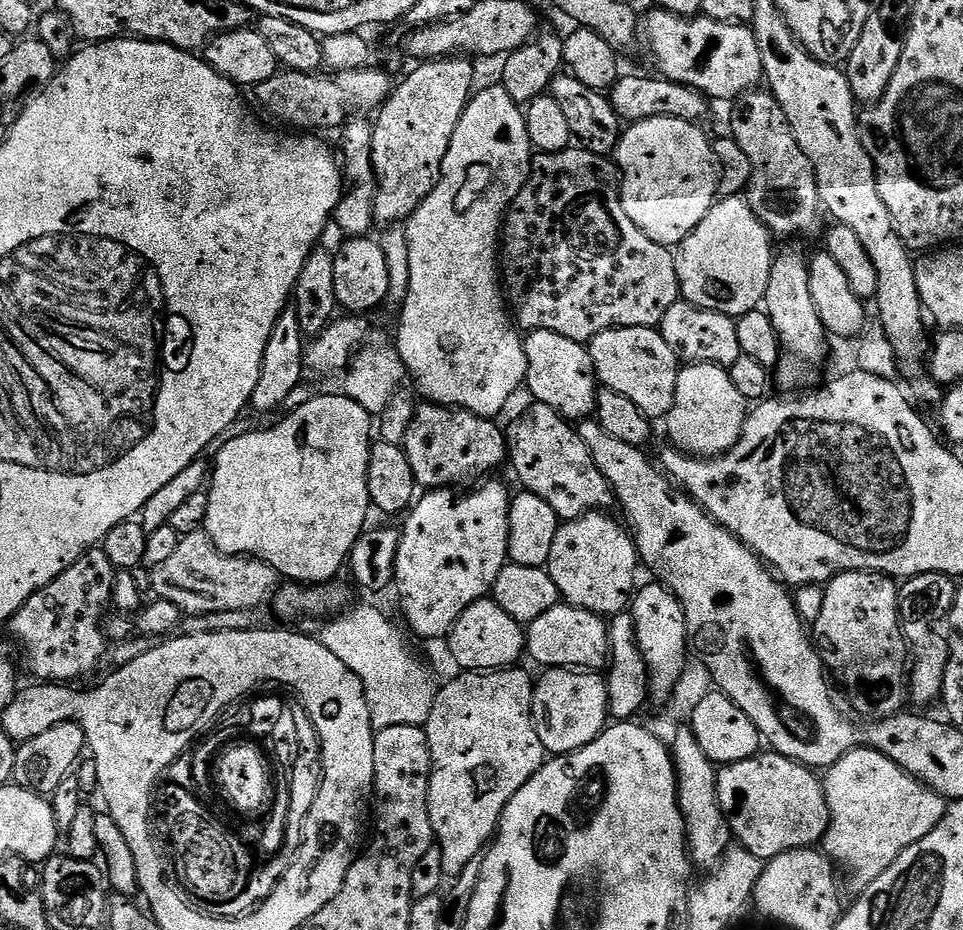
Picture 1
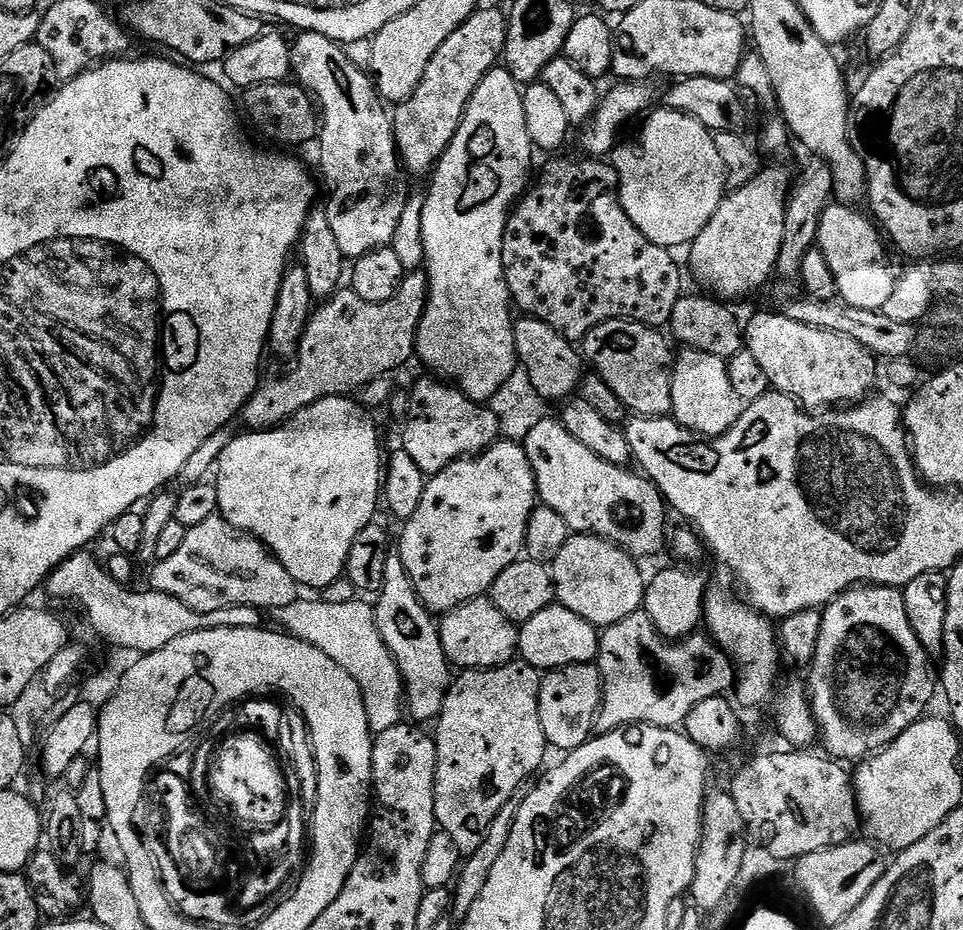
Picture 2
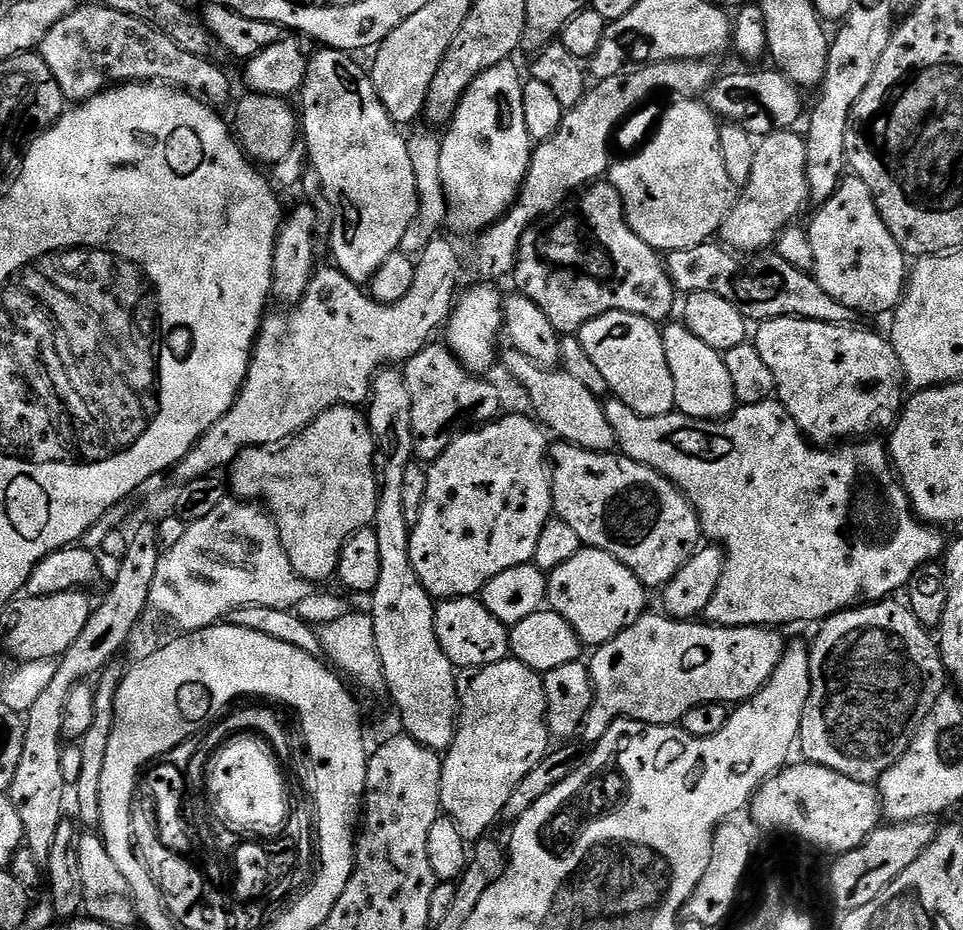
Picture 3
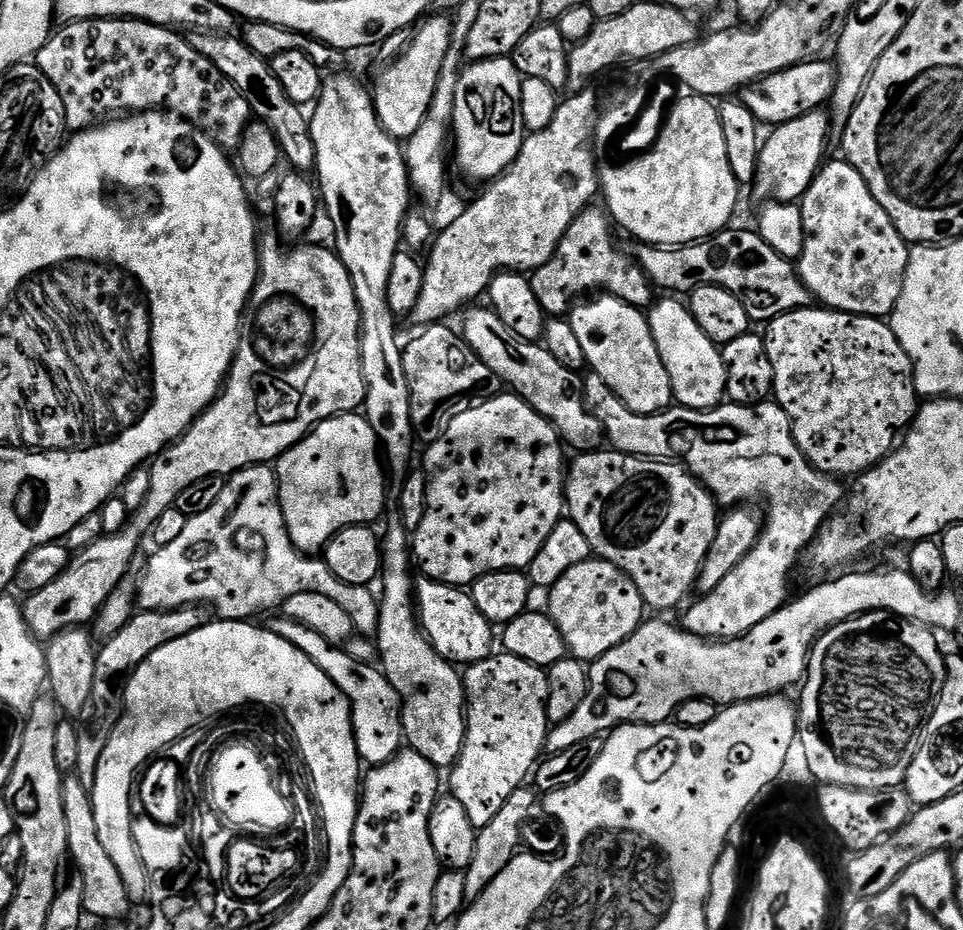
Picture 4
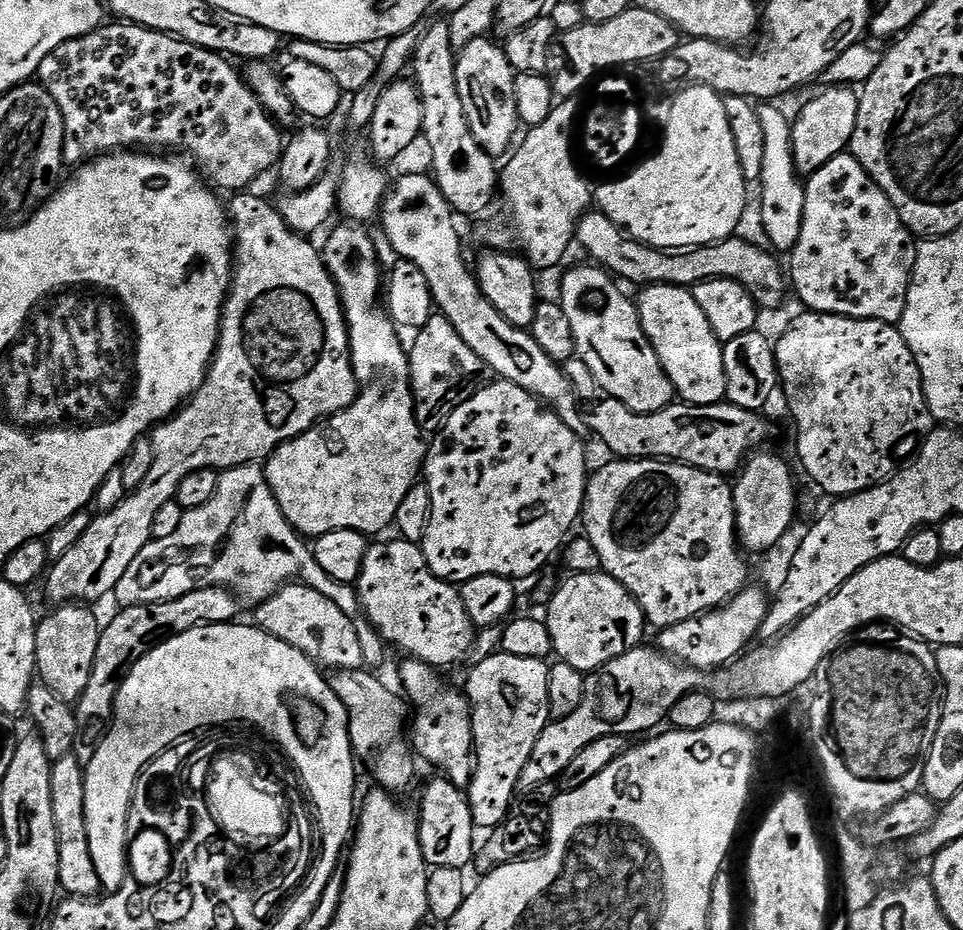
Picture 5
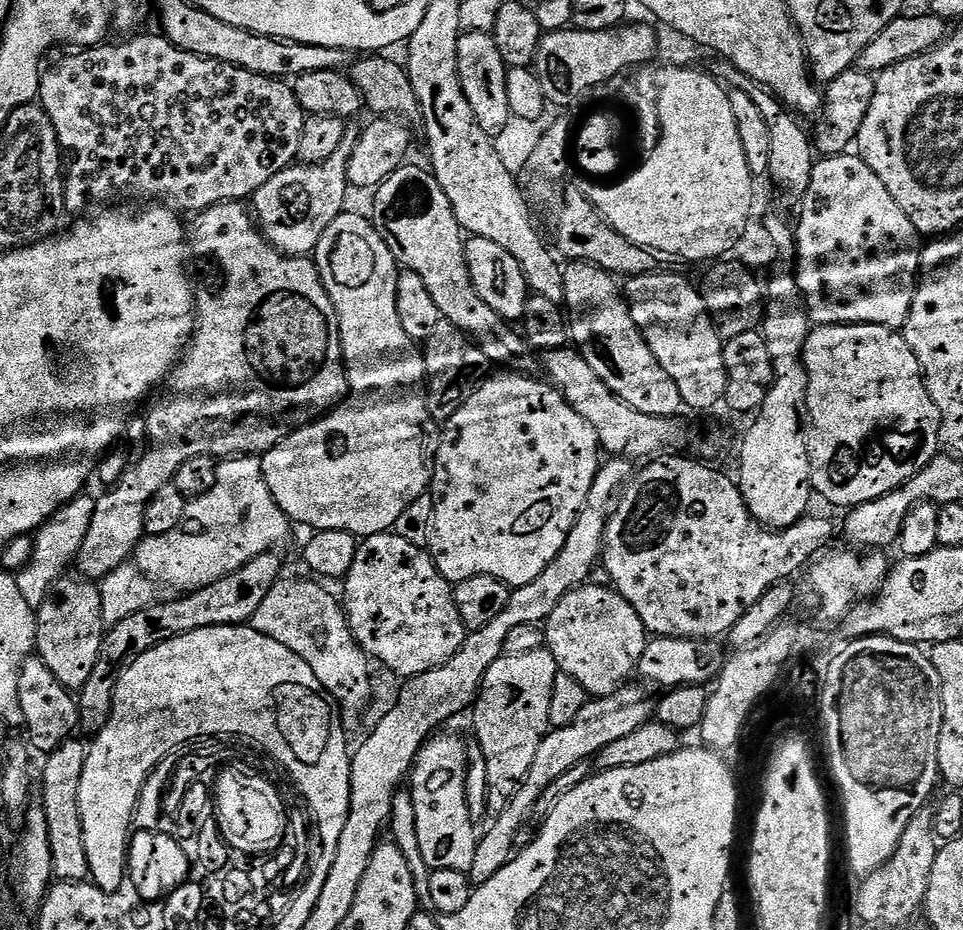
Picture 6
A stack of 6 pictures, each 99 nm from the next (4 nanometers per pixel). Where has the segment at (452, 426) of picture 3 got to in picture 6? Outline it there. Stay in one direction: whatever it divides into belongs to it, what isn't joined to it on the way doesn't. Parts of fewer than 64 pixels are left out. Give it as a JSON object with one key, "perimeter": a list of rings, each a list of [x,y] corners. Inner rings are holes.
{"perimeter":[[[441,322],[438,330],[434,330],[434,334],[430,334],[422,351],[426,373],[428,413],[437,422],[447,422],[465,404],[468,397],[485,380],[489,379],[490,362],[484,351],[469,336],[447,322]]]}

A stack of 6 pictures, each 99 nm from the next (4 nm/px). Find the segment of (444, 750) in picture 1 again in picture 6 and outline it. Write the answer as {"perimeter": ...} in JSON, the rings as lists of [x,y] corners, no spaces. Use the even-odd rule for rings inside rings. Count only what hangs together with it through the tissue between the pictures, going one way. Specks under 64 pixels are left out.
{"perimeter":[[[548,647],[530,650],[530,654],[517,656],[501,656],[490,670],[486,670],[486,678],[480,687],[480,694],[471,709],[470,717],[476,726],[475,743],[486,758],[486,778],[488,779],[488,811],[498,814],[510,806],[518,786],[526,778],[530,770],[530,762],[534,762],[534,754],[538,754],[538,746],[550,731],[550,694],[554,694],[554,678],[558,669],[554,654]]]}

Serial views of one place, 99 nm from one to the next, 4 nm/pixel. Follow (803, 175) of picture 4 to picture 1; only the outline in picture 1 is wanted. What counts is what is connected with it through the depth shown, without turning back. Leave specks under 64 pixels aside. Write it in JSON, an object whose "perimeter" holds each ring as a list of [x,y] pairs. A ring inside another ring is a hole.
{"perimeter":[[[743,195],[717,199],[706,218],[698,222],[696,229],[678,245],[678,251],[675,253],[681,297],[702,310],[714,310],[718,314],[726,314],[733,318],[757,311],[764,303],[764,295],[770,282],[770,270],[774,259],[772,242],[774,236],[755,216],[754,210]]]}

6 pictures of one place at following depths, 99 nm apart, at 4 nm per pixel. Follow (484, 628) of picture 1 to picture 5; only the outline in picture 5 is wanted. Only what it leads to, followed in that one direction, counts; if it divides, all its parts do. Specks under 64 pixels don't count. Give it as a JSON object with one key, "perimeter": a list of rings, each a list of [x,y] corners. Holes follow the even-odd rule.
{"perimeter":[[[395,538],[389,544],[373,543],[362,562],[360,576],[356,579],[356,595],[360,598],[362,614],[378,630],[385,645],[401,648],[405,657],[430,664],[437,670],[444,670],[447,664],[456,664],[467,652],[473,651],[478,629],[472,623],[466,606],[462,606],[460,589],[447,580],[438,578],[428,568],[423,547],[411,544],[403,538]]]}

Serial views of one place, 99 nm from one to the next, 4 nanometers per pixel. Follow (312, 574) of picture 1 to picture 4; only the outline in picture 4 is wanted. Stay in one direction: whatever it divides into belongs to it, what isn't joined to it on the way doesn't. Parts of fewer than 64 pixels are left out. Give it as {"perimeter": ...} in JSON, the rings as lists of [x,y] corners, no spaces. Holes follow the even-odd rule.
{"perimeter":[[[341,414],[323,420],[275,461],[274,471],[276,483],[280,485],[280,505],[284,511],[286,530],[294,546],[305,554],[319,553],[343,528],[372,526],[380,515],[385,515],[386,472],[382,467],[376,435],[363,414]]]}

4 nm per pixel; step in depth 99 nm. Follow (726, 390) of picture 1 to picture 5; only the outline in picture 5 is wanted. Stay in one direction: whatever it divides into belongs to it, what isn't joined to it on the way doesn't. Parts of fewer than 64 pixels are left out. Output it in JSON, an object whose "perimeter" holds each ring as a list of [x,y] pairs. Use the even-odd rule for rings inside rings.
{"perimeter":[[[649,284],[638,299],[640,325],[670,378],[675,395],[685,404],[710,406],[726,397],[724,344],[710,330],[702,306],[691,291],[673,284]]]}

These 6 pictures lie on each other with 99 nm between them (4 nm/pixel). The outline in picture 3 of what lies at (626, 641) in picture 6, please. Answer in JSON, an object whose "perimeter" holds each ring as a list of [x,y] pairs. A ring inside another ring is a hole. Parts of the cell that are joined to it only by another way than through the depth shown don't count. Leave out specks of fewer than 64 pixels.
{"perimeter":[[[581,547],[574,558],[549,571],[547,607],[557,612],[578,634],[581,645],[599,646],[610,642],[622,630],[629,628],[637,618],[645,615],[644,595],[646,589],[618,558],[597,548]]]}

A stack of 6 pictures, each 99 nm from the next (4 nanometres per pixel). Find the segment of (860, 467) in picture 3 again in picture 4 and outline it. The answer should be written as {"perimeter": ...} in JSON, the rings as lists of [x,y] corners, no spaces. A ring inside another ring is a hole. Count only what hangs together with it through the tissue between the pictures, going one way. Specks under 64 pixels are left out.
{"perimeter":[[[585,375],[582,383],[584,401],[588,404],[588,409],[598,418],[598,422],[604,428],[607,443],[615,451],[650,460],[675,462],[687,468],[711,492],[717,505],[748,506],[751,505],[751,500],[765,500],[768,503],[768,521],[766,519],[763,521],[760,539],[746,554],[746,558],[738,566],[734,566],[734,570],[730,570],[726,578],[722,578],[722,582],[714,591],[701,595],[699,597],[701,600],[697,604],[689,603],[683,609],[683,612],[685,611],[683,631],[701,636],[703,640],[721,642],[737,640],[754,626],[758,626],[758,622],[770,618],[778,609],[789,603],[788,579],[792,576],[792,567],[795,566],[799,556],[801,559],[805,555],[806,549],[816,539],[822,525],[829,519],[830,513],[841,507],[842,496],[840,500],[841,481],[819,472],[802,454],[792,433],[792,423],[786,410],[782,410],[775,402],[765,402],[755,406],[725,402],[719,408],[709,408],[707,412],[673,406],[666,412],[643,416],[631,412],[612,393],[610,386],[602,382],[600,376]]]}

